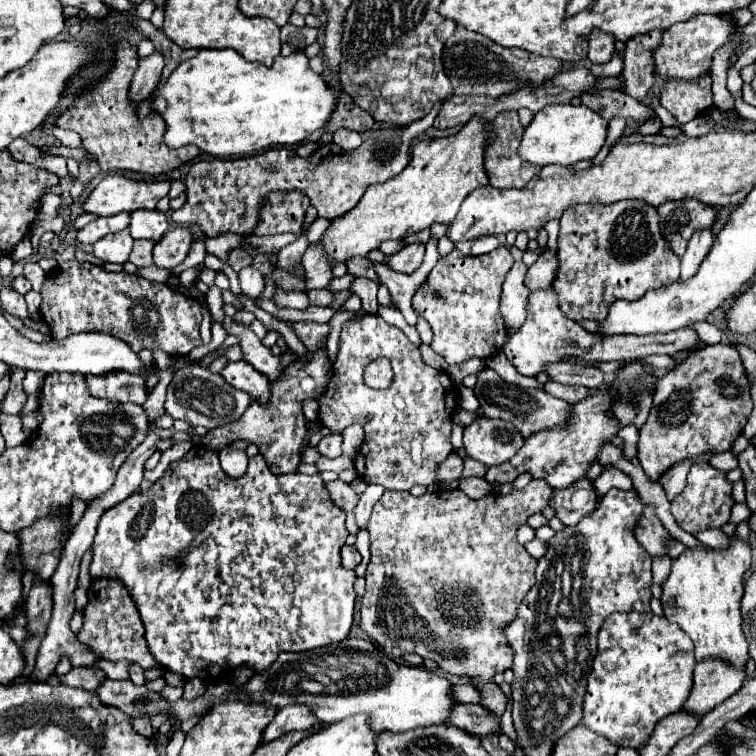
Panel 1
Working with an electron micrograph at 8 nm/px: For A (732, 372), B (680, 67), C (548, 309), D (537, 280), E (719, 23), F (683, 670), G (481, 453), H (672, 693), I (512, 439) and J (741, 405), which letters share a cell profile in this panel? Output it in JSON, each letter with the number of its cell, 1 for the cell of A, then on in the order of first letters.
{"A":1,"B":2,"C":3,"D":4,"E":2,"F":5,"G":6,"H":5,"I":6,"J":1}

